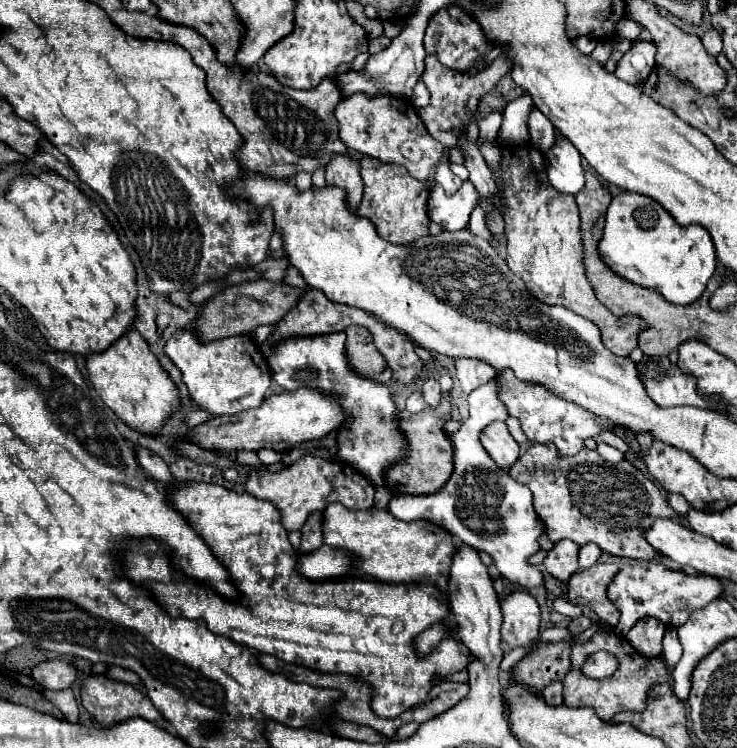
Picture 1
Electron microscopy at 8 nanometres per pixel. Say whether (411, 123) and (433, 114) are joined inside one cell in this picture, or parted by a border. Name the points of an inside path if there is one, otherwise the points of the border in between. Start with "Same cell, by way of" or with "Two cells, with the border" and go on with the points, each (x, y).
Two cells, with the border (418, 109), (418, 115), (421, 117), (427, 132), (437, 142), (443, 144), (446, 150)

